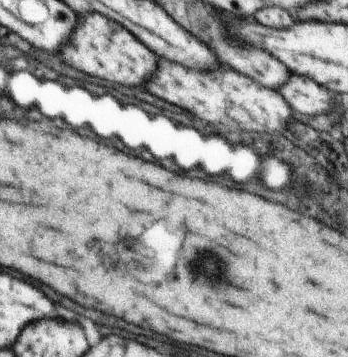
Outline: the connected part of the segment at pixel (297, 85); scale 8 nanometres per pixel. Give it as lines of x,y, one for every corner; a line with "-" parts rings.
291,73
278,92
291,106
291,109
300,114
318,116
327,115
332,111
330,92
326,92
320,84
316,84
310,78
300,78
297,74

